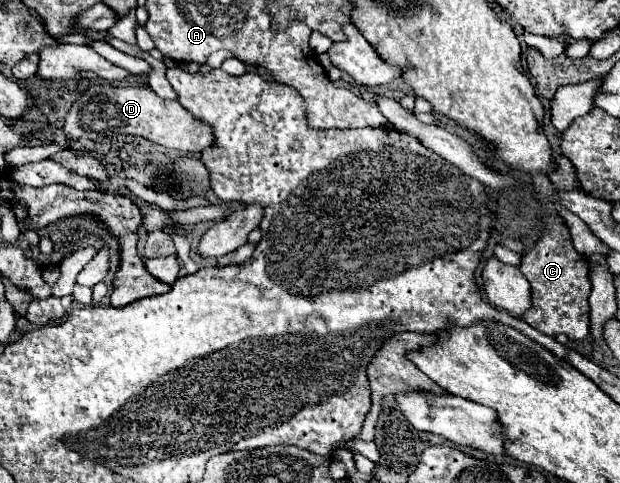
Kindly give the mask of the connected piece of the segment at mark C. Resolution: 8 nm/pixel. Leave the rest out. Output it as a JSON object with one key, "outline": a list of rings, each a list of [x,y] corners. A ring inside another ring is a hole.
{"outline":[[[560,218],[546,220],[544,236],[528,254],[524,254],[520,270],[528,278],[532,292],[532,306],[522,314],[522,320],[546,336],[566,334],[570,340],[584,340],[590,326],[588,264],[584,256],[574,250],[568,228]]]}

